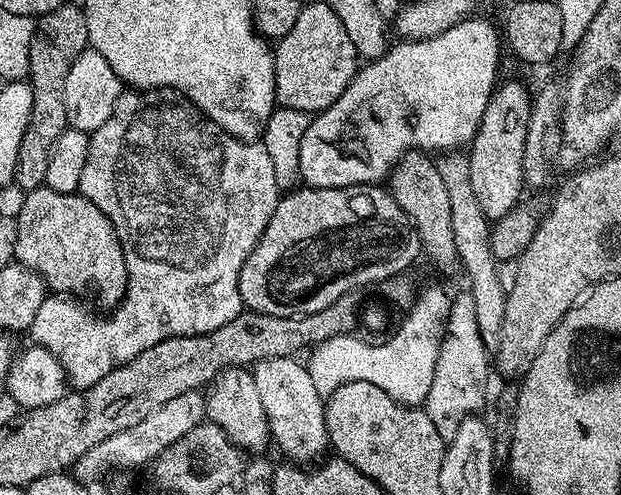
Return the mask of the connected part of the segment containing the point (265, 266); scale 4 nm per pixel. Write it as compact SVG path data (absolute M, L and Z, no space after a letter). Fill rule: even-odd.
M363 184L360 186L337 186L336 188L320 188L319 186L306 186L305 188L295 188L289 192L283 193L278 199L276 212L272 212L272 220L268 220L268 228L260 236L256 248L244 260L238 287L242 297L242 305L247 311L264 313L268 316L292 317L294 315L310 314L319 312L322 306L330 305L338 297L343 296L352 288L373 287L372 284L381 284L386 278L397 278L414 262L414 257L419 257L420 243L418 234L414 226L410 223L410 217L396 204L396 200L390 195L389 189L383 188L378 184ZM310 294L316 302L310 302Z

